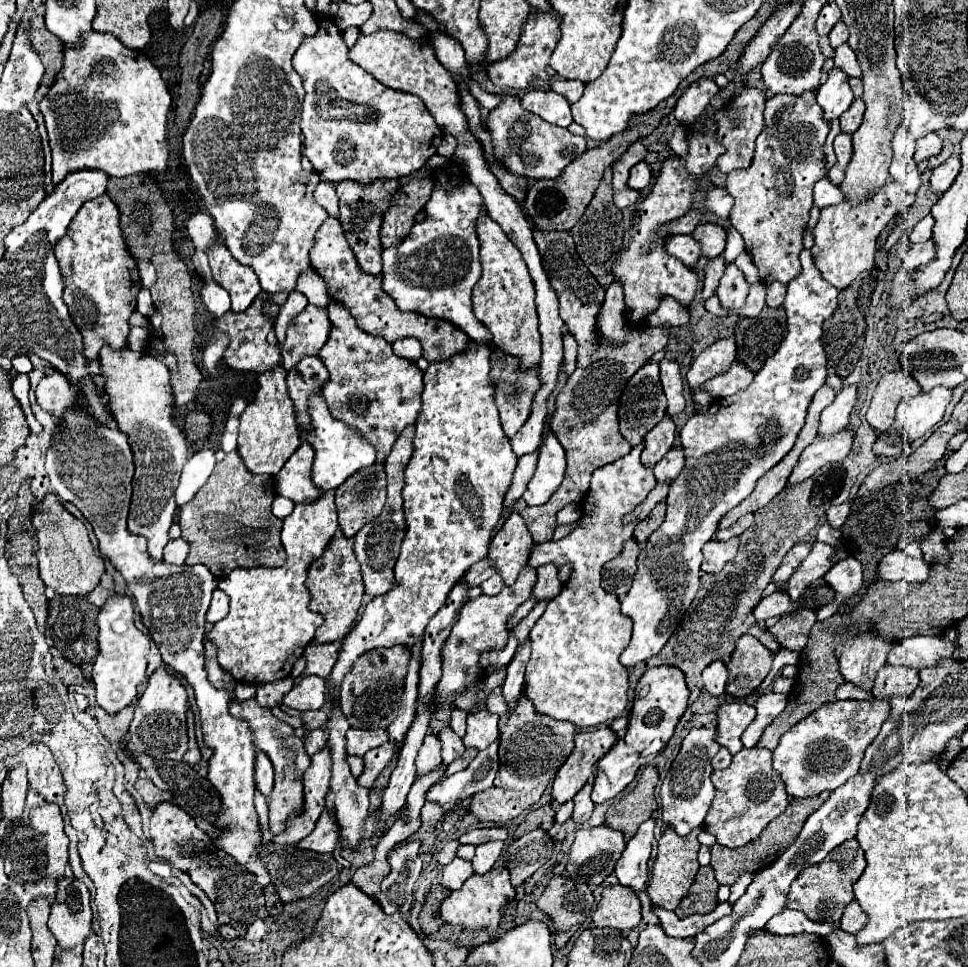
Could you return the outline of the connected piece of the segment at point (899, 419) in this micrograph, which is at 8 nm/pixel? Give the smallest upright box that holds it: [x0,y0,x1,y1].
[874,387,952,457]

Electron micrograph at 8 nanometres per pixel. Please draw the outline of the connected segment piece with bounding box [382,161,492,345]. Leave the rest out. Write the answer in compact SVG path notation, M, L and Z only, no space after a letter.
M452 161L428 177L436 181L436 187L424 207L426 221L414 223L410 235L398 247L384 249L382 289L398 303L398 309L450 321L472 341L490 345L492 333L476 319L470 301L472 287L480 279L476 219L484 205L482 195L466 181L466 173Z

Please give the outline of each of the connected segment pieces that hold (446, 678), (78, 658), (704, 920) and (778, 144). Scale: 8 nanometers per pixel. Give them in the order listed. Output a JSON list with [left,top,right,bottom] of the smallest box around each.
[[426,565,538,713],[48,595,98,665],[652,901,732,937],[726,91,830,285]]

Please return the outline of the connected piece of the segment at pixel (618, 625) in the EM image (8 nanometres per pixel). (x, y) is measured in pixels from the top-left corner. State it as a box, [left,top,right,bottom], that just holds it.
[524,443,656,727]

